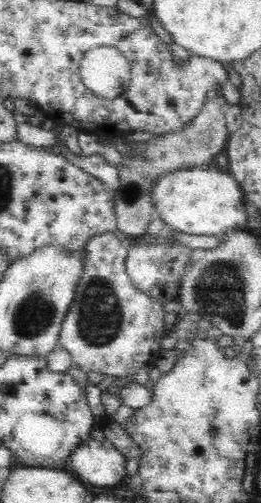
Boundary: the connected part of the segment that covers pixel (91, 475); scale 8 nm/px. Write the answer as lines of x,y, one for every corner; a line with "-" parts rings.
89,440
69,458
69,470
88,487
120,487
129,478
127,458
109,440

